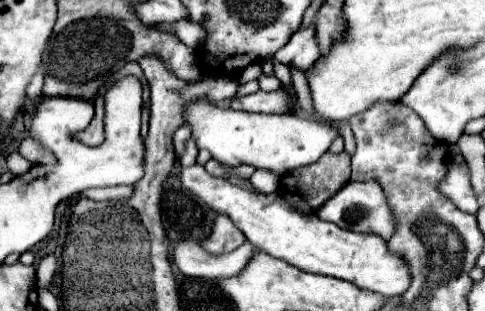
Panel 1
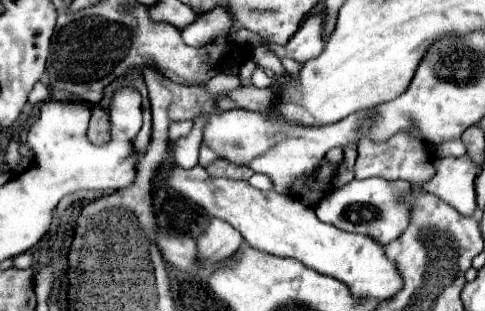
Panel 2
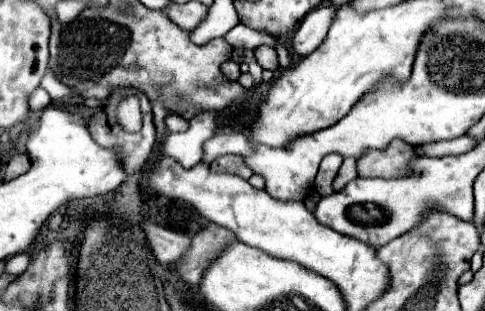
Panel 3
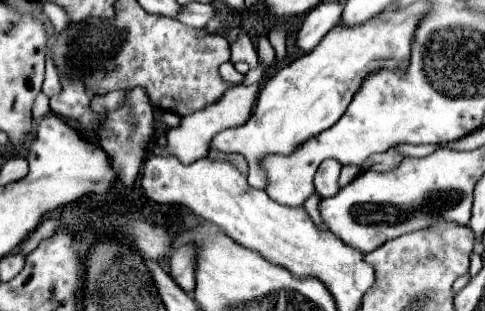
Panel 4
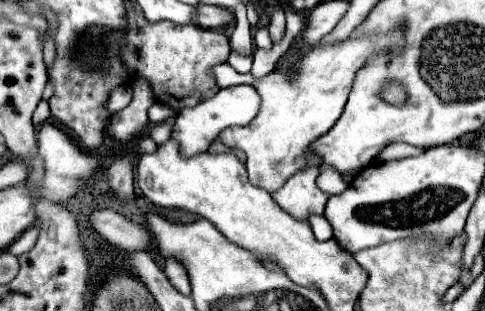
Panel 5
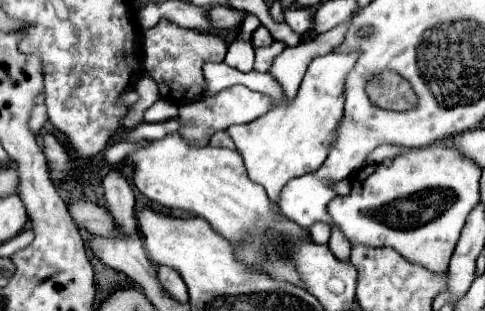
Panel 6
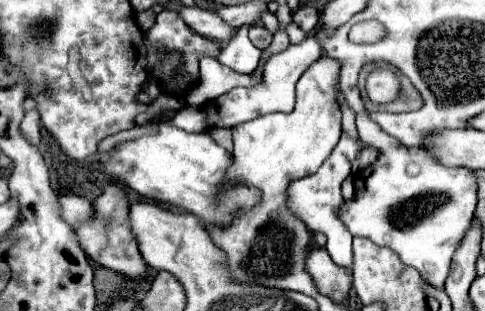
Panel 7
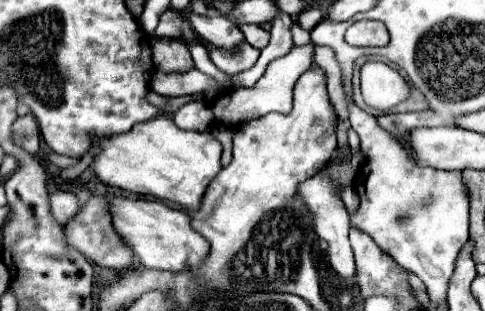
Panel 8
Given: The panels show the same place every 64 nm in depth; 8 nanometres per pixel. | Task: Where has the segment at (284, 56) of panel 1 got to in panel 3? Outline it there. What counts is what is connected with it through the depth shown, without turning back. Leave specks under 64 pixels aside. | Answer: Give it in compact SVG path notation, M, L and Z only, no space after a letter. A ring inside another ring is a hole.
M318 6L314 8L312 12L308 12L308 16L304 16L300 28L296 30L294 34L294 50L300 54L300 56L308 56L310 52L314 52L320 42L324 40L324 36L328 34L328 28L332 24L336 16L336 8L334 6ZM238 23L224 38L233 49L248 48L254 50L263 44L268 44L273 48L276 45L276 39L274 37L255 31L242 23Z

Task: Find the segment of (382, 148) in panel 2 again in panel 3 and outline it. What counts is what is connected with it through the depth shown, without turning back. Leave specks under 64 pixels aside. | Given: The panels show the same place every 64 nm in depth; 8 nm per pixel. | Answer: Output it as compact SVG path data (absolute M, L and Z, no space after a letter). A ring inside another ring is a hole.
M394 140L386 150L370 150L356 164L360 176L382 176L394 178L402 176L408 170L408 162L414 158L412 146L400 140Z

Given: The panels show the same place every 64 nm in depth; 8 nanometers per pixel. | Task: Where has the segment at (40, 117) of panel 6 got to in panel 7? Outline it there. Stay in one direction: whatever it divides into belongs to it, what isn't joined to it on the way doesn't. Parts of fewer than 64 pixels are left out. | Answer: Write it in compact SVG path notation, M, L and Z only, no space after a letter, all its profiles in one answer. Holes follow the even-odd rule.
M36 110L26 112L26 116L20 124L20 130L24 132L26 140L30 140L30 144L34 144L34 146L40 144L40 116Z

